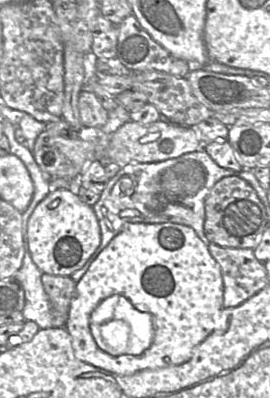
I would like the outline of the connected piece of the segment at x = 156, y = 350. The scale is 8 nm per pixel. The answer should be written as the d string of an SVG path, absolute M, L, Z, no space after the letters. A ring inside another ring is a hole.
M129 223L100 252L76 284L64 327L71 336L77 359L108 373L133 375L187 362L197 346L211 334L216 317L223 308L221 268L210 254L207 241L200 239L193 228L177 223ZM116 295L126 297L137 310L152 315L153 342L141 355L111 356L97 346L91 334L92 314L99 304L111 303Z

